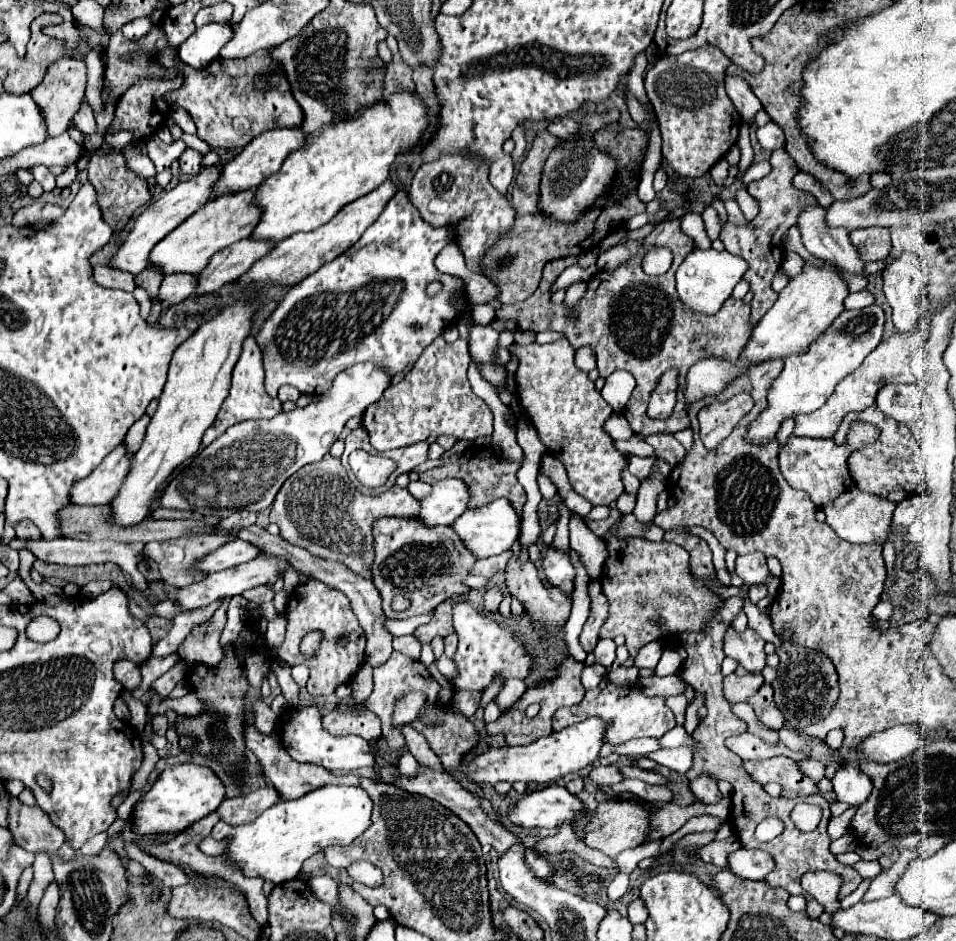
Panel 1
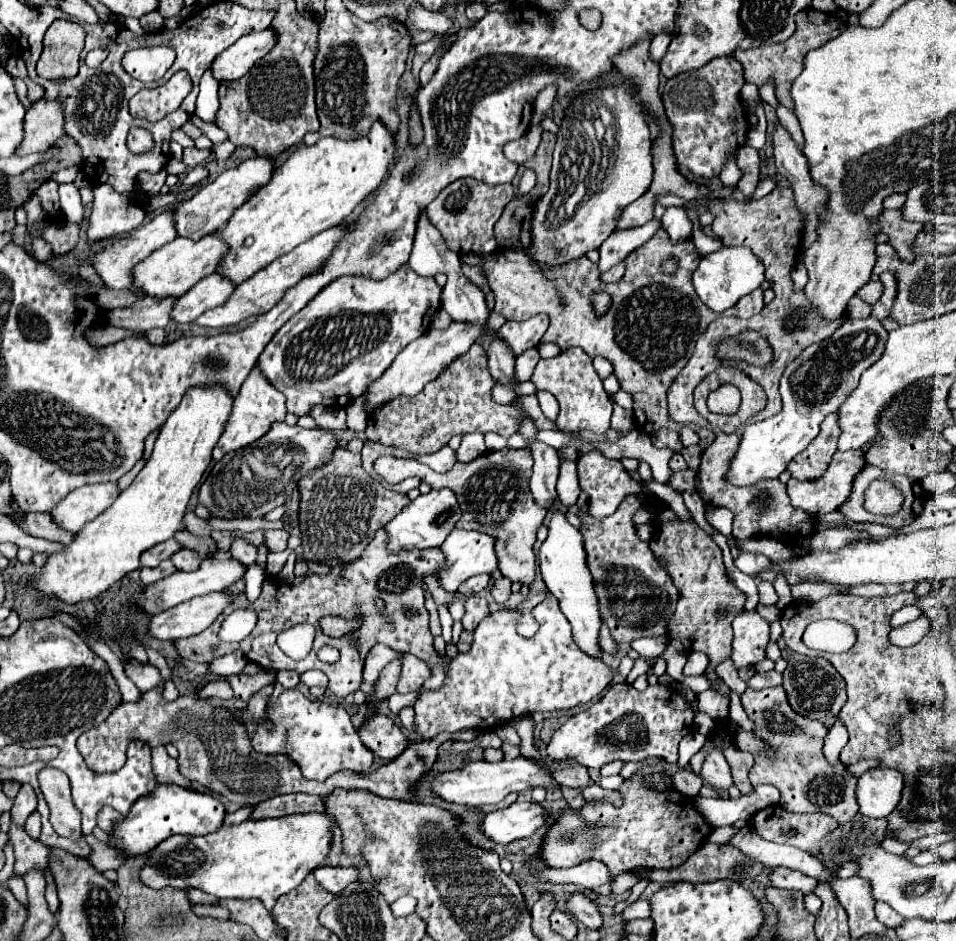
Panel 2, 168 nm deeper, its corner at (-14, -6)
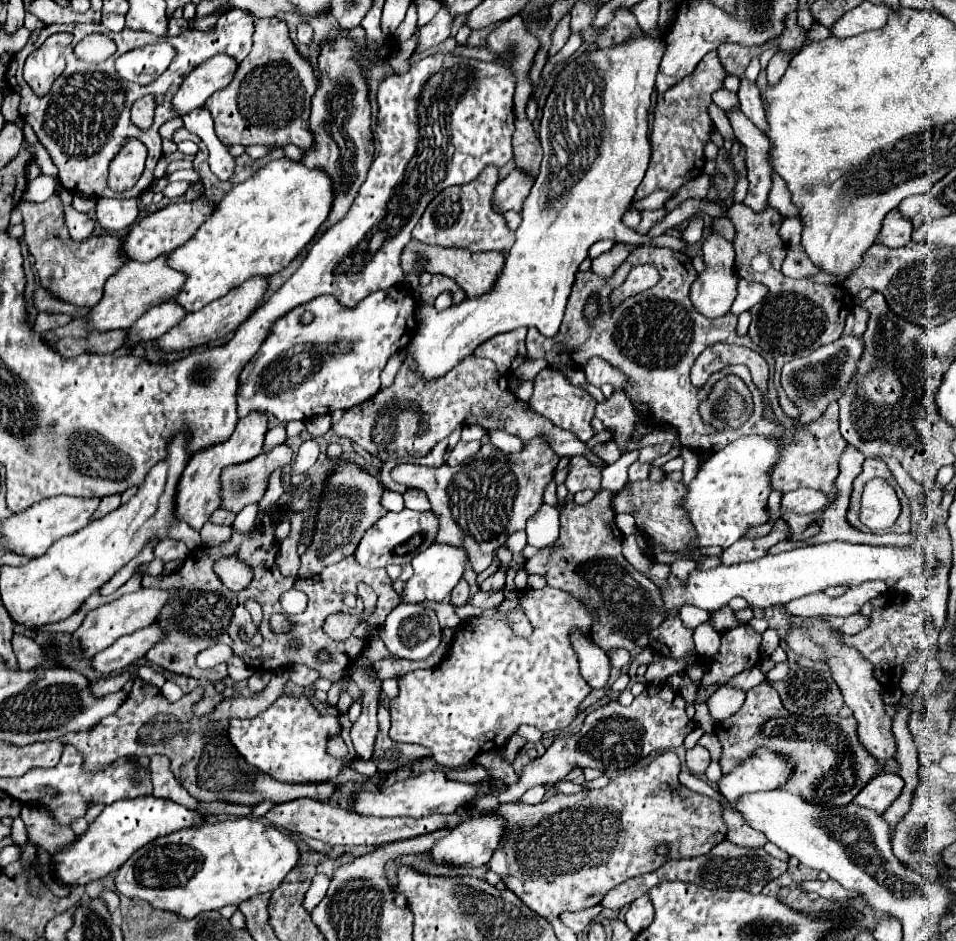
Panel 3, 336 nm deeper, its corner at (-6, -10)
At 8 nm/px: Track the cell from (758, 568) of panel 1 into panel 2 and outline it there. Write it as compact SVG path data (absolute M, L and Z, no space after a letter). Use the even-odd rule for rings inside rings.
M740 553L734 559L734 565L742 571L754 577L754 573L758 573L758 569L766 569L766 565L770 565L770 559L766 555L760 553Z

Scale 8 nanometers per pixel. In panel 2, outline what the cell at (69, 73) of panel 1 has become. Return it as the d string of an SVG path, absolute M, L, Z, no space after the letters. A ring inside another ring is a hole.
M36 101L30 111L26 113L24 121L24 139L16 151L16 155L28 153L42 153L50 149L56 139L64 135L62 131L62 107L58 101Z

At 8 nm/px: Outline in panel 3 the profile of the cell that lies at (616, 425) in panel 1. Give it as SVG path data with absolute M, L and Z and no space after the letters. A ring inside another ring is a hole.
M492 431L490 441L494 447L498 447L504 453L520 453L524 449L524 441L520 437L506 433L506 431Z

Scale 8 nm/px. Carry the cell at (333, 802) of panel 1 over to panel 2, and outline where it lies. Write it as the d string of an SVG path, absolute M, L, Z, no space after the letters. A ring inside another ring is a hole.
M326 813L286 815L278 819L246 819L240 825L222 825L208 835L172 835L162 841L152 855L144 861L138 879L150 889L172 887L178 891L200 889L218 899L260 899L268 911L272 911L276 899L294 887L298 887L306 873L314 871L328 855L332 839L332 821Z

